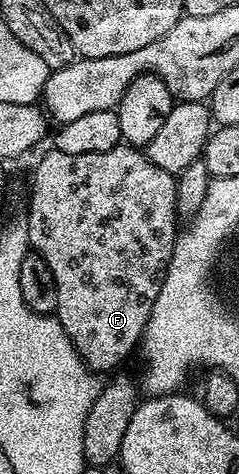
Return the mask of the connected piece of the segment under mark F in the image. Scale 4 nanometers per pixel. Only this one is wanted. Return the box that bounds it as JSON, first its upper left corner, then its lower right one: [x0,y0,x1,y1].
[24,144,180,375]

